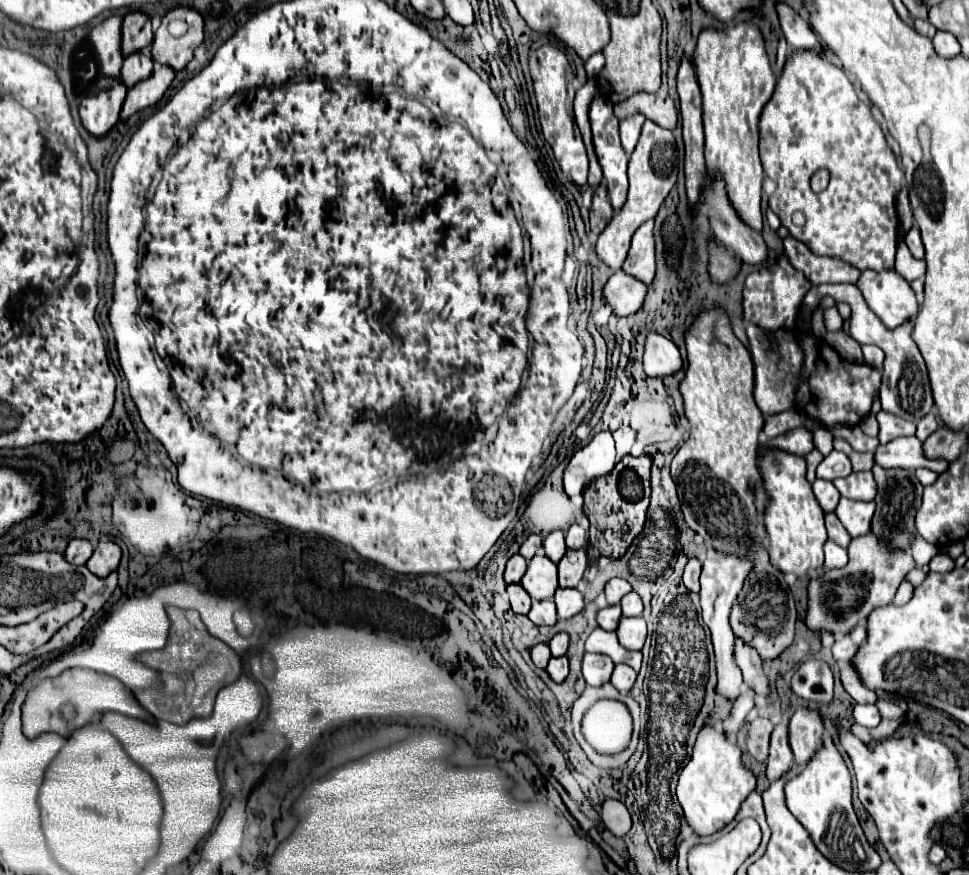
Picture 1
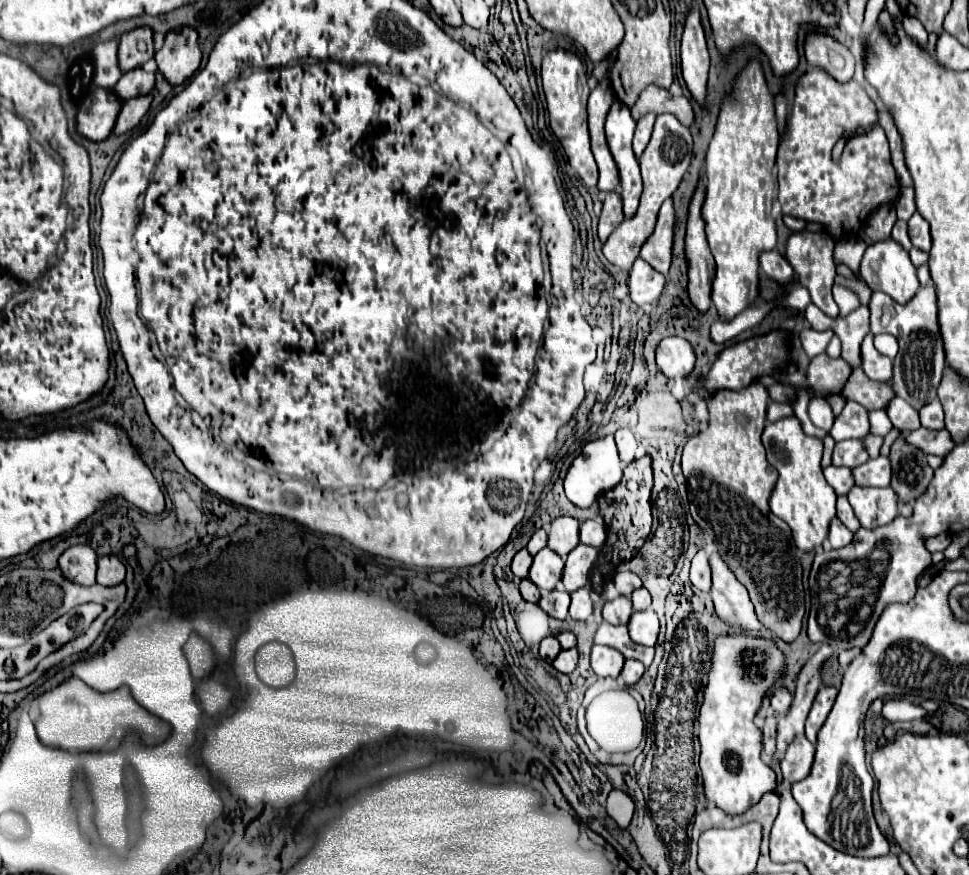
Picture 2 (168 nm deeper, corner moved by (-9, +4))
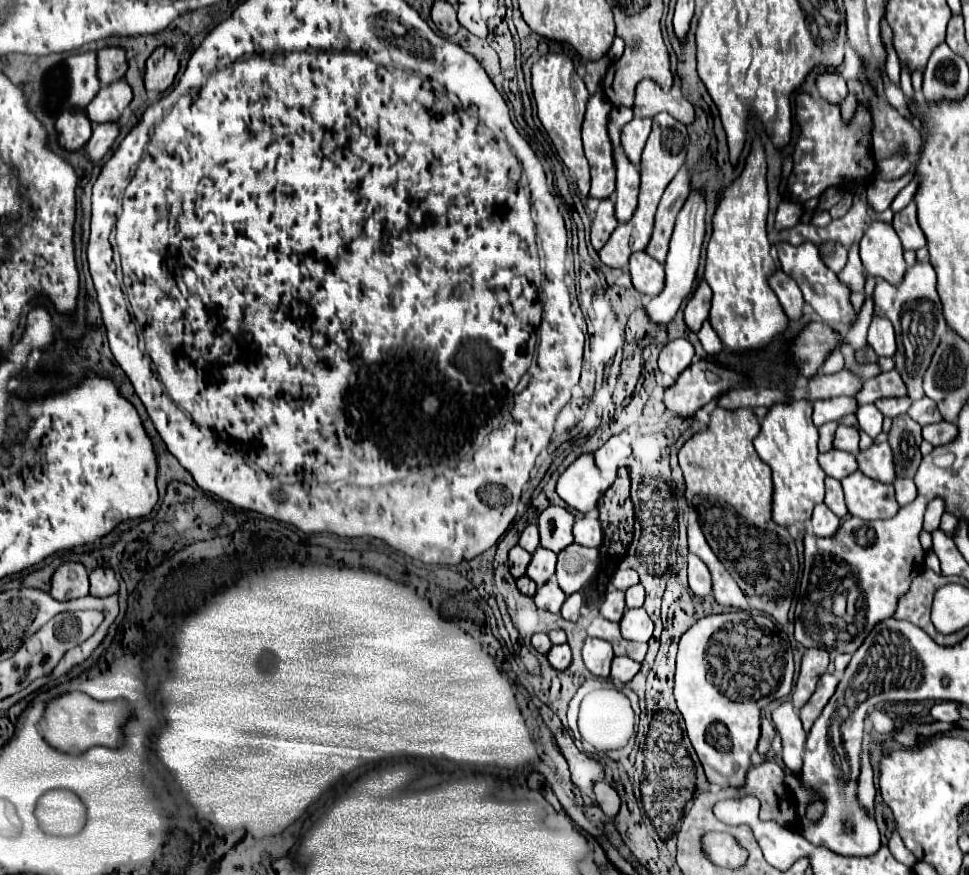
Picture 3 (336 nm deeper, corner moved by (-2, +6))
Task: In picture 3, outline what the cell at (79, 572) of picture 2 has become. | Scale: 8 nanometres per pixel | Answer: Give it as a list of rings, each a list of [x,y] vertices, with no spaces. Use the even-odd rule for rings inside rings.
[[[64,562],[56,568],[52,576],[52,588],[50,594],[56,600],[70,600],[86,596],[90,588],[88,582],[88,570],[80,562]]]

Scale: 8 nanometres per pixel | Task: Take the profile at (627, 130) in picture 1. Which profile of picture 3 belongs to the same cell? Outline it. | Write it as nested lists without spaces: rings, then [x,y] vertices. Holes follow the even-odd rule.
[[[634,118],[622,128],[622,146],[624,146],[628,160],[634,166],[640,164],[640,154],[650,134],[650,122],[652,122],[650,118]]]

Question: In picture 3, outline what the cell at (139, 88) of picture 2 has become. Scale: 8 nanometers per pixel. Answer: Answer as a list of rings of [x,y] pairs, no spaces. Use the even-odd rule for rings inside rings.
[[[126,80],[112,82],[112,86],[102,86],[94,100],[86,106],[86,114],[92,122],[110,122],[120,120],[124,108],[132,102],[134,92]]]

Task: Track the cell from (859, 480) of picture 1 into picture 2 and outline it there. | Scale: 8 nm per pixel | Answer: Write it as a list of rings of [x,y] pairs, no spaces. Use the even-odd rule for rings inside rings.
[[[887,456],[867,460],[865,464],[853,468],[855,484],[859,486],[889,486],[891,480],[891,462]]]

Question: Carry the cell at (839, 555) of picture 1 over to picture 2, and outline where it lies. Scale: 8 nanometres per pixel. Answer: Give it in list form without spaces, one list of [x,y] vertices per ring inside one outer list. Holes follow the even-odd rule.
[[[833,518],[831,524],[829,524],[829,544],[833,548],[843,548],[847,544],[851,544],[853,540],[853,534],[843,526],[843,522],[839,518]]]

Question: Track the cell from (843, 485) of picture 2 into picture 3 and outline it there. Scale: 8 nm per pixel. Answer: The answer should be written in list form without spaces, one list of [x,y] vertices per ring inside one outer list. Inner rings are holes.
[[[830,450],[826,454],[820,454],[818,462],[820,462],[822,470],[826,472],[826,476],[836,478],[836,480],[842,480],[848,474],[858,470],[856,456],[848,454],[848,452],[842,452],[842,450]]]

